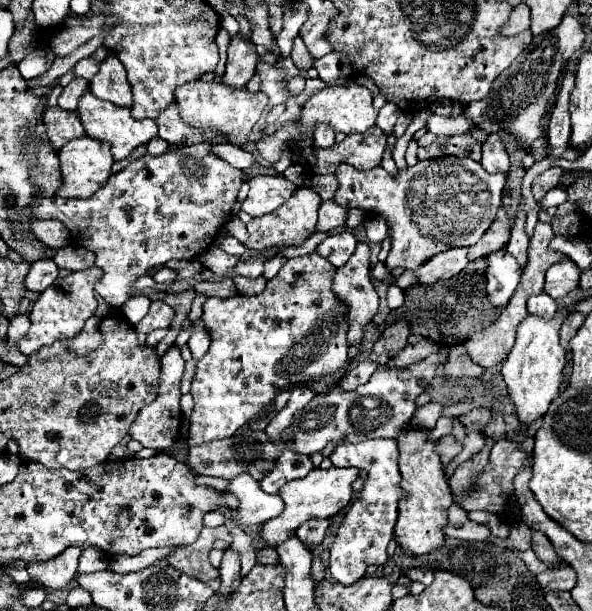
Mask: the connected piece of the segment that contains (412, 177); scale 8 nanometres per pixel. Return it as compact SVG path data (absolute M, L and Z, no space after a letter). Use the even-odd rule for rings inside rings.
M436 158L418 162L412 168L390 176L382 166L358 172L342 164L336 170L340 182L334 200L342 206L364 208L370 216L382 214L392 234L392 250L386 258L386 268L422 266L428 258L456 246L472 246L490 228L500 208L504 174L488 174L480 162L472 158Z

